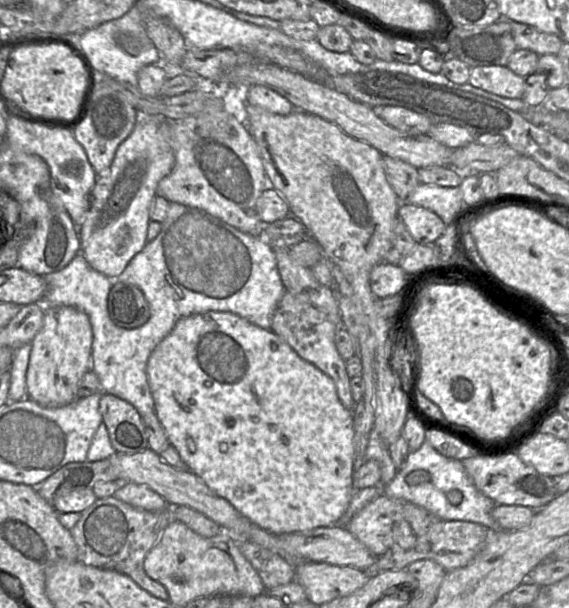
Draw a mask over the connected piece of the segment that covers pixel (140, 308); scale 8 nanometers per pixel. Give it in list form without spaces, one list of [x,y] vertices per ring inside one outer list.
[[[118,281],[108,293],[107,309],[113,323],[125,329],[144,325],[150,318],[143,292],[135,285]]]

